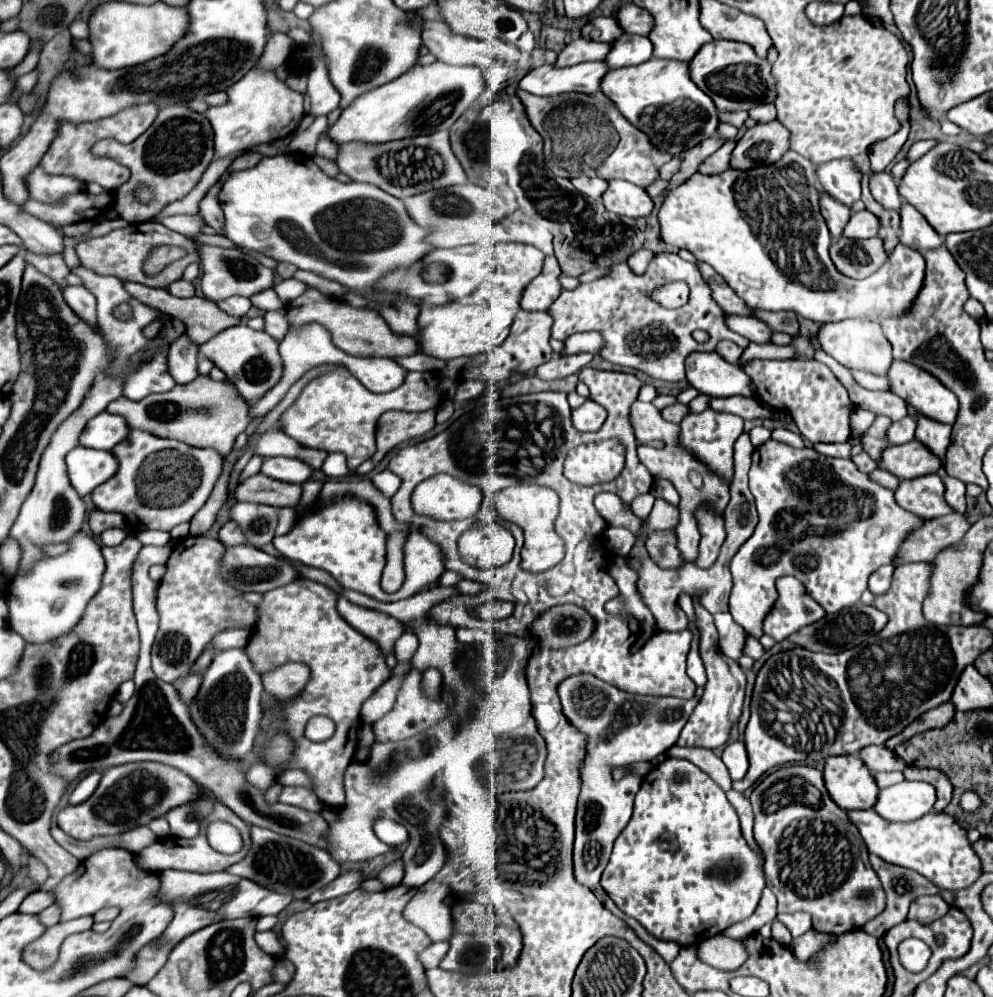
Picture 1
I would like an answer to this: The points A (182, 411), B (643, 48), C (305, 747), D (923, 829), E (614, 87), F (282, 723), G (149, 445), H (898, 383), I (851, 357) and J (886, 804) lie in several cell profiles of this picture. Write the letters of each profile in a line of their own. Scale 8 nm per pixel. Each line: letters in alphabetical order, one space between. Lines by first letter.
A
B
C F
D
E
G
H
I
J

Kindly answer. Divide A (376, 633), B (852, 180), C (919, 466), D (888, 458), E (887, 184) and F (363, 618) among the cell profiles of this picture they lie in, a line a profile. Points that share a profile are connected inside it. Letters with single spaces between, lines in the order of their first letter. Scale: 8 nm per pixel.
A F
B
C D
E

